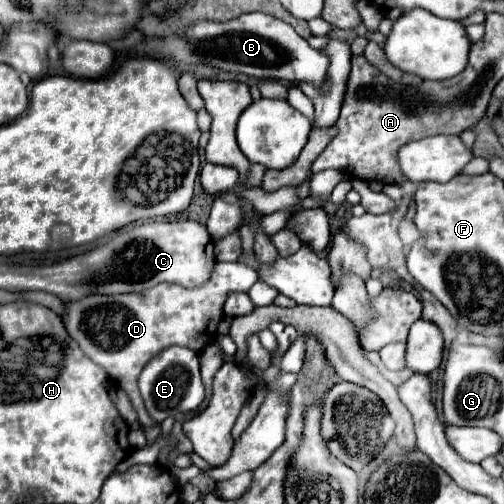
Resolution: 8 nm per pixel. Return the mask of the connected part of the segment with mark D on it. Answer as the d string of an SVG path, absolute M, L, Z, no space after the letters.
M216 262L210 278L196 288L182 286L154 286L142 294L118 294L100 296L90 294L76 302L64 302L66 316L62 316L64 328L70 338L80 346L80 350L98 366L114 378L116 386L122 388L142 426L154 426L156 422L148 418L144 410L142 396L138 392L138 376L142 368L162 350L170 346L186 346L190 350L204 350L210 344L208 322L214 322L214 338L218 322L224 316L224 302L230 292L248 292L258 280L258 274L246 262Z

